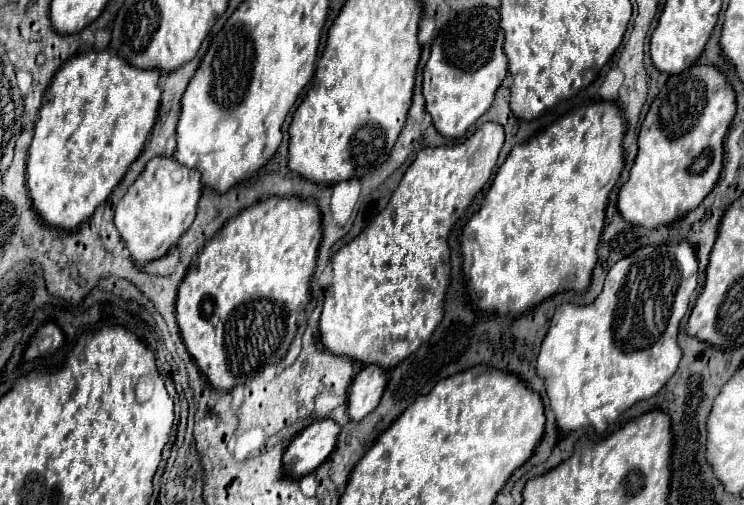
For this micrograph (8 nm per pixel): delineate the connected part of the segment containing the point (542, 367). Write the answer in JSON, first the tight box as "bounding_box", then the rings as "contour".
{"bounding_box":[536,241,698,433],"contour":[[[682,241],[678,245],[658,247],[648,245],[614,263],[608,271],[602,293],[592,305],[582,307],[566,303],[556,309],[550,331],[542,341],[536,371],[546,383],[556,423],[564,433],[582,427],[592,427],[596,433],[604,433],[620,413],[630,409],[636,401],[650,399],[666,385],[682,359],[676,337],[696,285],[698,259],[690,243]]]}

